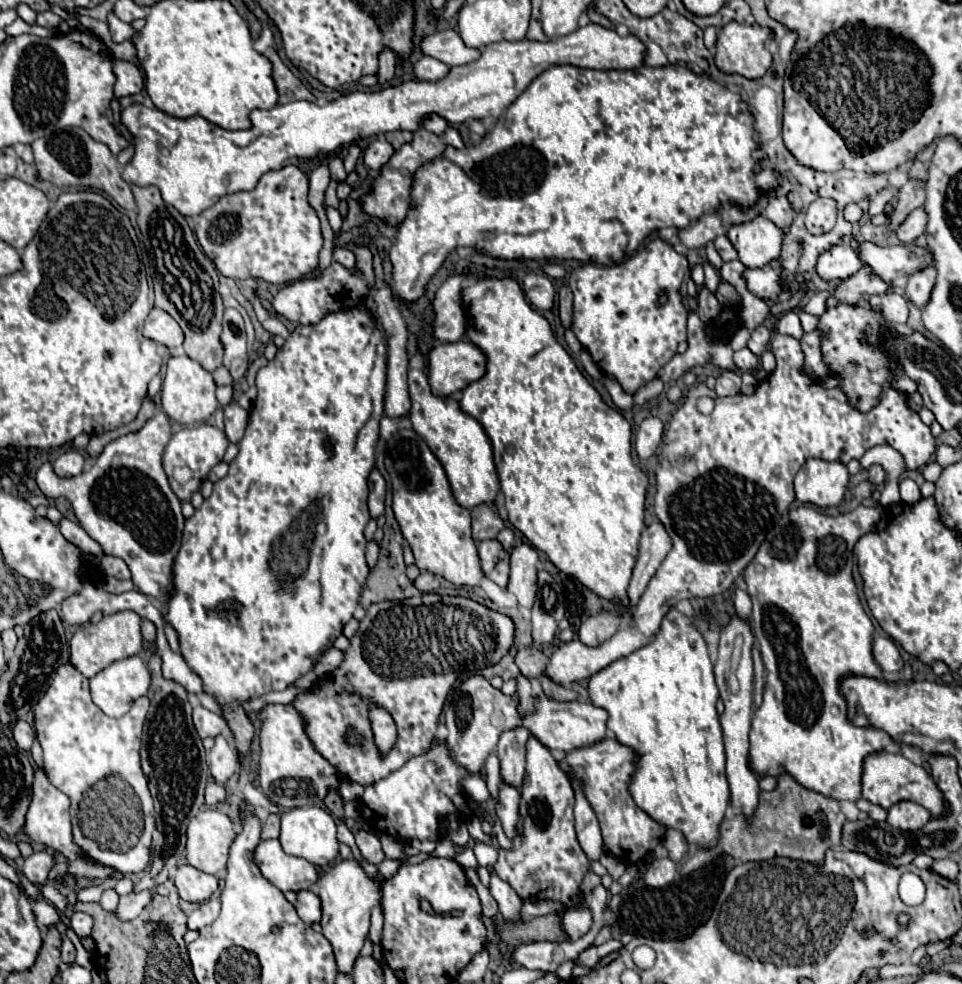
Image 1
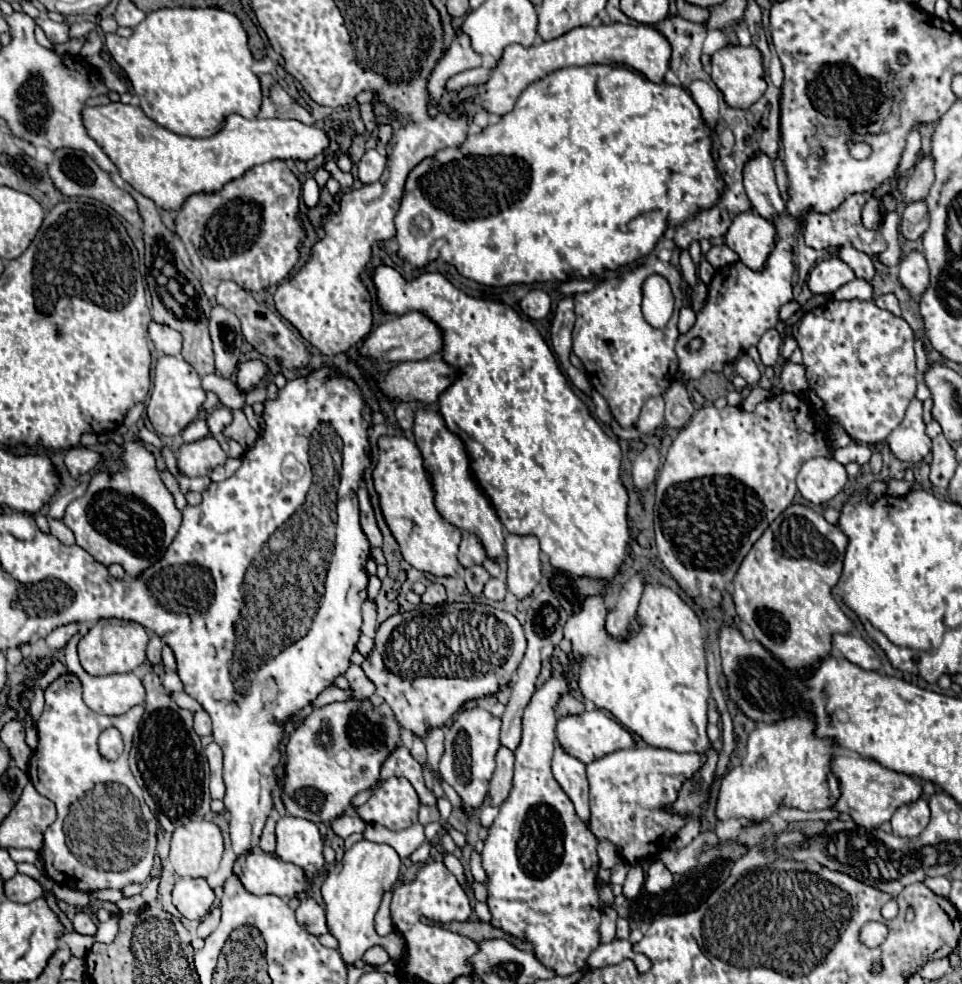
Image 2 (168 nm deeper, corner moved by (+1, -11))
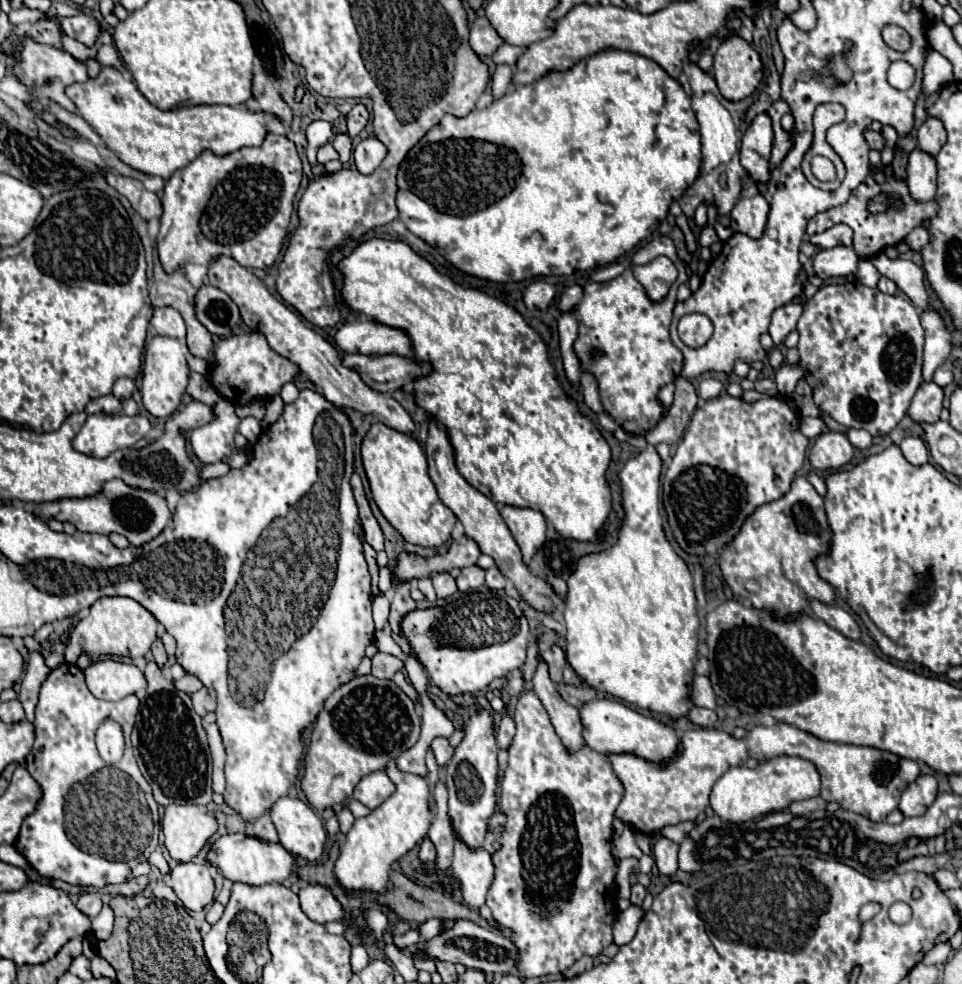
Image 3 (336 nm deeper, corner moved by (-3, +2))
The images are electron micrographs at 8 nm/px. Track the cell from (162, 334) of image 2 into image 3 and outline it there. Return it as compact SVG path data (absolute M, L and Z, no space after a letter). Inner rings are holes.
M166 306L166 308L154 308L150 324L154 326L154 330L160 336L170 336L170 338L176 338L180 342L186 340L184 320L182 320L180 312L174 310L174 308L170 308L170 306Z

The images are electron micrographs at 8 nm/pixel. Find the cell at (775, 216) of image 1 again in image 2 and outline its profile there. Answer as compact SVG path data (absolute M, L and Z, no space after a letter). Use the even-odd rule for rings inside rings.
M756 155L746 163L744 187L754 211L764 219L776 221L786 213L786 203L780 197L778 185L774 181L772 161L766 155Z

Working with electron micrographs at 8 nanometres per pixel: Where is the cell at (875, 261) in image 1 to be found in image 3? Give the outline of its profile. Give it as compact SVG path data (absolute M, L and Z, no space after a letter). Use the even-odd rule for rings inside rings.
M836 224L824 232L812 234L810 242L814 246L822 246L822 248L834 248L834 246L852 246L852 230L848 230L848 226L844 224Z

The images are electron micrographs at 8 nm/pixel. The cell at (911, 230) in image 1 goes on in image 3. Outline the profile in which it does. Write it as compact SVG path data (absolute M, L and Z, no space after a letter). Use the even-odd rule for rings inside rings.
M914 148L908 158L906 184L910 194L918 202L932 200L936 194L936 160L932 154Z

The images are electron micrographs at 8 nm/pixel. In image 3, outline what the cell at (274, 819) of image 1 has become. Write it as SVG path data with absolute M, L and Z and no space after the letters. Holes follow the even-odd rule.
M260 816L252 822L252 832L256 838L266 842L278 842L278 832L270 820L270 816Z

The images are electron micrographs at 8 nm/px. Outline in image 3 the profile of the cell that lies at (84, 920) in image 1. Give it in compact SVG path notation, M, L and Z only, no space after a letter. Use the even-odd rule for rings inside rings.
M80 894L78 902L76 902L76 908L84 914L88 914L90 918L94 918L100 910L102 910L102 900L100 900L100 894Z

